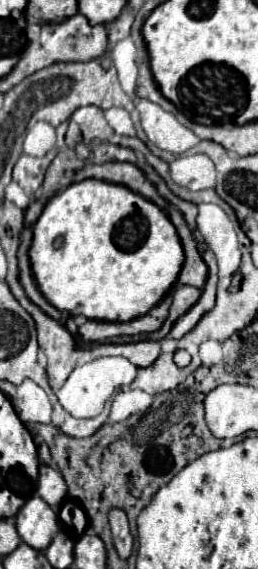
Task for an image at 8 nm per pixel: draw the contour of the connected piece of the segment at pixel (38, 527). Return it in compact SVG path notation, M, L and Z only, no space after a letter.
M32 496L16 514L16 528L20 538L28 546L46 550L54 534L58 534L58 530L62 528L62 522L58 522L56 512L46 502L42 502L42 498Z

